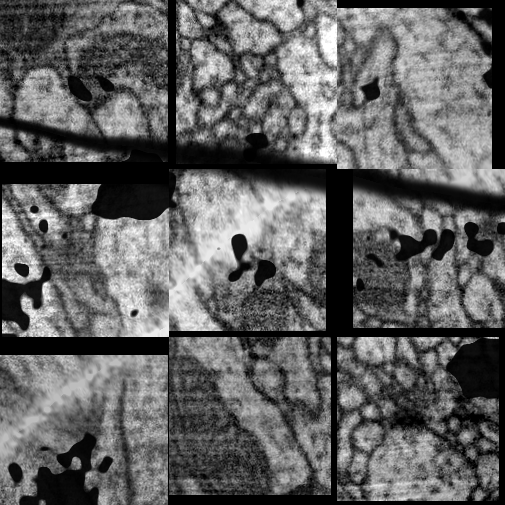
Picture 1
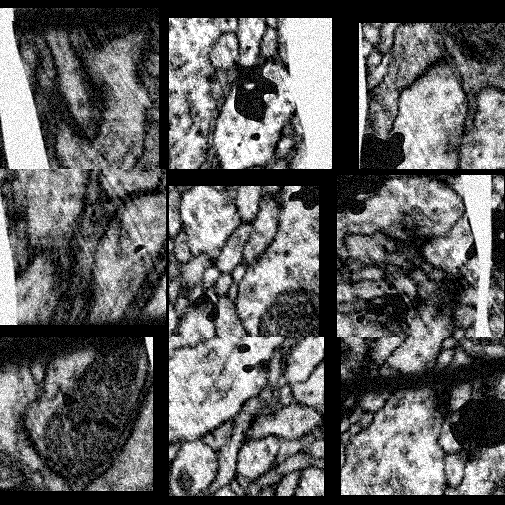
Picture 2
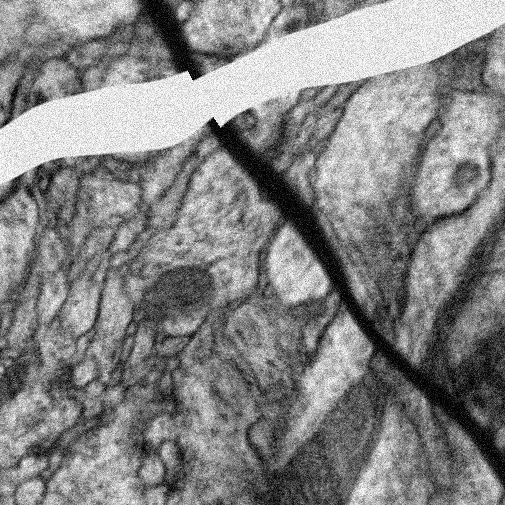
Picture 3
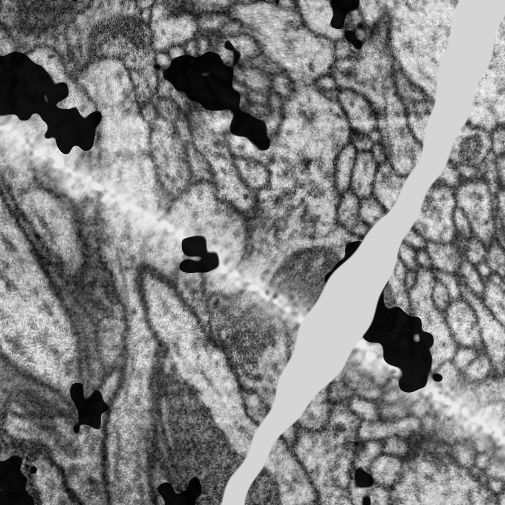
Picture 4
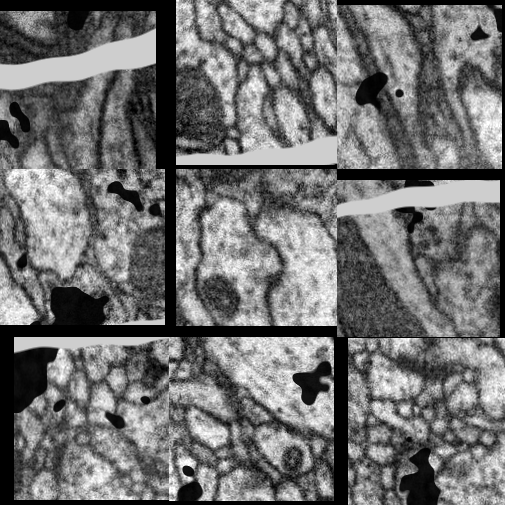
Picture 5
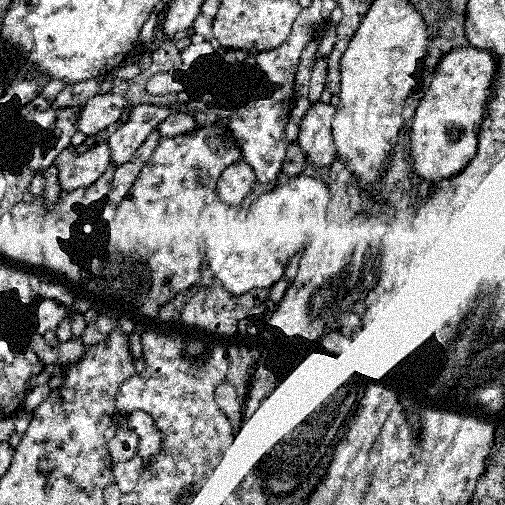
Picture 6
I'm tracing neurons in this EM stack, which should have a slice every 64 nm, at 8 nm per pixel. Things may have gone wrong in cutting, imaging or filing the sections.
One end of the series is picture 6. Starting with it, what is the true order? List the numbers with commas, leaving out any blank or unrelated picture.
6, 3, 2, 5, 4, 1

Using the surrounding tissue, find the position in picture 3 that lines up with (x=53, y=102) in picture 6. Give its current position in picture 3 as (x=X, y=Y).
(x=63, y=58)

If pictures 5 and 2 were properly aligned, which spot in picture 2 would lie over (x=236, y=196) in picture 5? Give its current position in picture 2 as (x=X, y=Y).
(x=483, y=83)

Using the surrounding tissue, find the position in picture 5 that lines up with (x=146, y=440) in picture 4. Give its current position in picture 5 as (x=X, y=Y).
(x=141, y=135)

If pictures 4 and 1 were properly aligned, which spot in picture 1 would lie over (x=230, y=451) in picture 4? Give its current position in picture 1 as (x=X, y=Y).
(x=235, y=421)

